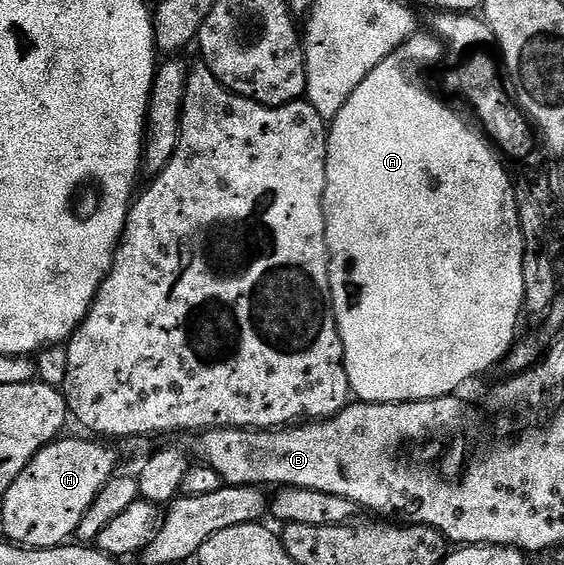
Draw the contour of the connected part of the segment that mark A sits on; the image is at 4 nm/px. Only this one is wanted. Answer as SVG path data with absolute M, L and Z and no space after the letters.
M414 35L410 43L384 58L384 62L380 62L380 66L376 66L376 70L372 70L360 86L356 86L356 94L344 102L344 110L340 110L328 128L324 218L330 255L330 300L334 304L334 317L344 346L350 390L364 404L403 404L409 400L455 395L461 384L488 371L493 364L501 365L505 361L519 335L518 319L524 316L524 238L518 217L516 184L510 181L505 168L507 165L500 159L499 153L477 131L474 133L448 105L441 104L428 89L418 85L418 64L429 58L429 48L436 44L433 35L422 35Z

